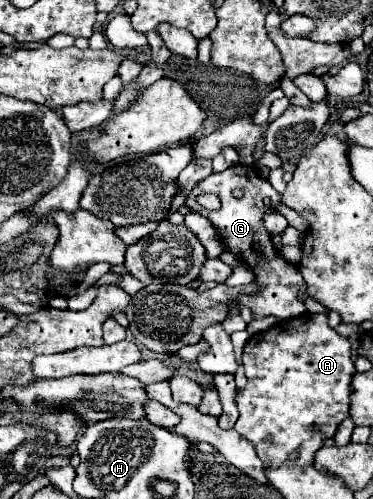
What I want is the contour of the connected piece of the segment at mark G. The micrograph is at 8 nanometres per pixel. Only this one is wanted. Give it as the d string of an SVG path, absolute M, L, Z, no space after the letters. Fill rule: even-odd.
M246 164L230 166L224 172L210 174L188 194L188 200L186 200L186 206L190 208L190 212L196 212L212 222L226 252L236 254L244 264L254 264L254 276L256 276L254 284L258 290L254 292L254 296L240 296L240 304L248 306L252 310L254 318L276 316L278 320L290 320L290 318L298 318L298 316L306 314L306 306L302 300L306 296L304 278L300 276L300 270L294 264L286 262L282 258L282 254L278 250L274 250L272 236L268 234L264 220L262 220L264 214L276 212L276 206L280 206L280 204L282 204L282 196L272 188L272 184L266 178L262 178L254 166L246 166ZM234 188L240 188L244 192L244 198L240 198L240 200L234 198L234 194L232 194ZM202 192L216 194L222 200L222 208L214 210L214 212L200 208L196 204L196 196ZM266 196L272 200L272 206L264 204Z

